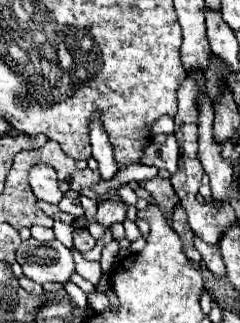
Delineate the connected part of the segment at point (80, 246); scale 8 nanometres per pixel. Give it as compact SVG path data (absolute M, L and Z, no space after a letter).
M75 228L73 242L75 242L75 248L79 252L87 252L87 250L91 250L95 246L95 238L89 234L87 228Z

